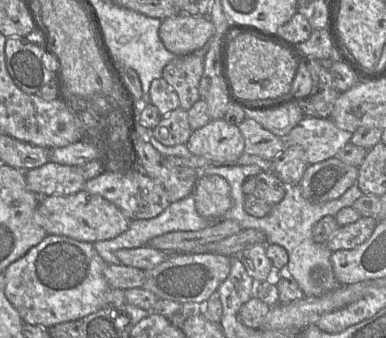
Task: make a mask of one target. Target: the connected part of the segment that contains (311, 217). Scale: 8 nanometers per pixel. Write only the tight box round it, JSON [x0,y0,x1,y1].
[200,165,363,297]

